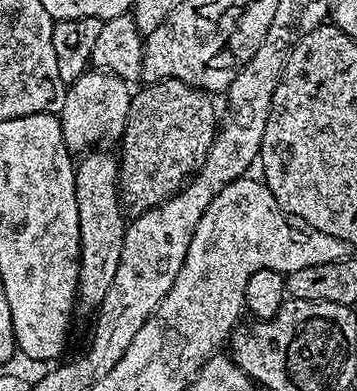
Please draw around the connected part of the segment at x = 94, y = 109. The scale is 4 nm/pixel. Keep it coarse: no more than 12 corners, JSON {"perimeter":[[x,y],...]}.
{"perimeter":[[90,68],[59,117],[70,152],[120,139],[130,83]]}

